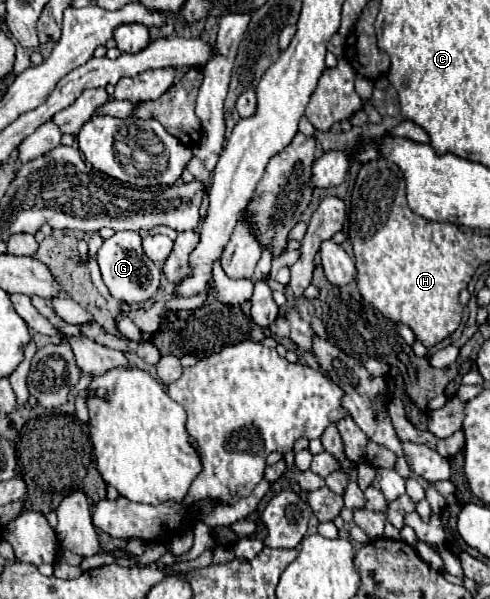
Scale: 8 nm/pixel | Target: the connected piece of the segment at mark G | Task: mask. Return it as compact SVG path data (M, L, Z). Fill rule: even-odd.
M117 232L109 240L105 240L97 252L97 264L101 268L101 276L109 294L119 302L145 302L159 290L161 268L145 256L141 248L141 236L137 232Z

